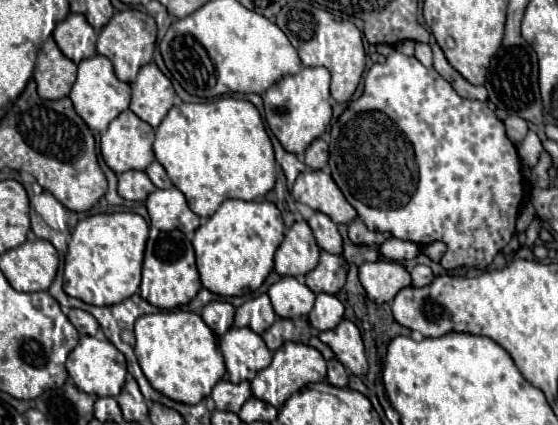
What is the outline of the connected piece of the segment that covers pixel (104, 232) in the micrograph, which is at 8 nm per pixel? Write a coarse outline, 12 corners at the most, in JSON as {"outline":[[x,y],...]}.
{"outline":[[92,215],[70,237],[64,291],[88,305],[140,287],[148,225]]}

